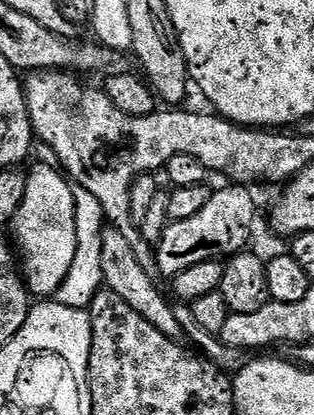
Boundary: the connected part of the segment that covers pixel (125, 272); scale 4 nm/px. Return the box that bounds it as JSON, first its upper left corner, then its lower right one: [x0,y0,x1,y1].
[102,228,185,343]

